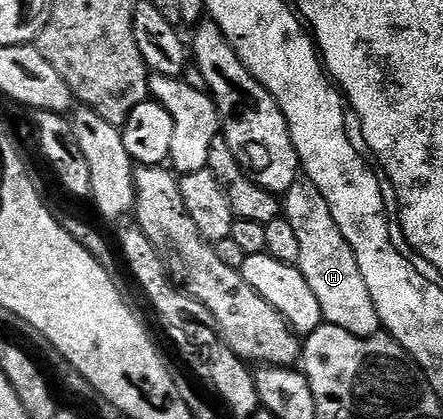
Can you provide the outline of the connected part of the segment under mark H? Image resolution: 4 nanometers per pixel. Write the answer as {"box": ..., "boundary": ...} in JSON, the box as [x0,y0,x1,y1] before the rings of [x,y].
{"box":[283,178,382,337],"boundary":[[[298,178],[297,182],[291,185],[291,189],[283,196],[283,217],[291,221],[299,240],[299,261],[296,266],[300,267],[303,277],[307,277],[307,285],[315,293],[319,300],[322,320],[328,326],[338,327],[355,337],[371,337],[382,330],[381,318],[375,309],[375,301],[371,301],[371,293],[367,289],[367,281],[363,281],[363,273],[359,269],[359,261],[351,249],[351,245],[343,237],[339,225],[335,225],[335,217],[331,217],[331,205],[319,193],[315,184],[307,178]]]}

